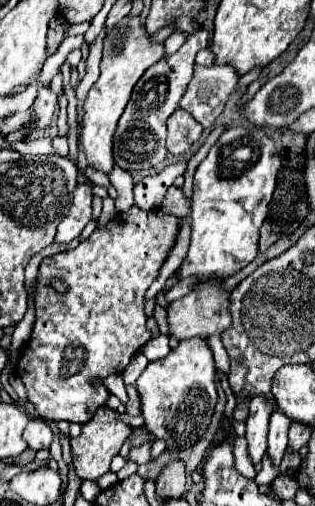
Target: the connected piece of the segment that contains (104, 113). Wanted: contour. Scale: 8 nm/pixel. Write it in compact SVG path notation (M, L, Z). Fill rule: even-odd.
M124 19L120 21L104 39L104 57L100 63L100 79L92 85L84 99L84 115L82 115L82 135L80 135L80 147L86 153L86 161L92 169L110 173L114 169L114 157L112 157L112 139L118 125L120 115L124 113L124 107L130 101L132 87L142 77L142 73L162 59L164 45L162 43L150 43L148 33L142 31L140 19Z

